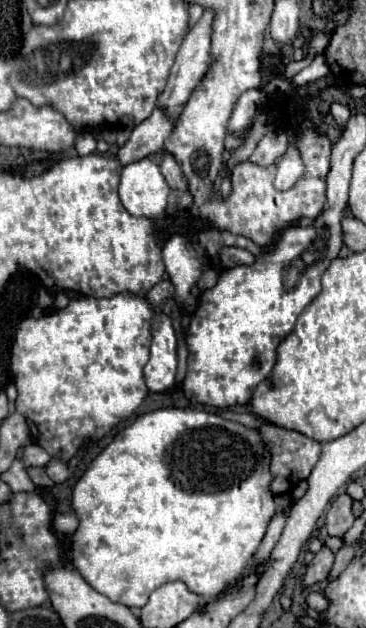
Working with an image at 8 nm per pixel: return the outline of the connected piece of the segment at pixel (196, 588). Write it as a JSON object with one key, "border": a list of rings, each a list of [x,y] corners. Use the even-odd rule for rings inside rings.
{"border":[[[163,408],[153,410],[143,416],[139,416],[133,424],[123,428],[113,442],[87,466],[85,474],[79,478],[79,482],[73,488],[71,506],[75,508],[75,516],[79,518],[79,528],[71,536],[71,562],[79,570],[79,574],[85,578],[87,584],[91,584],[93,590],[105,594],[111,602],[125,604],[129,608],[143,608],[149,600],[149,594],[159,588],[161,584],[181,580],[187,584],[187,588],[203,598],[213,598],[221,594],[233,580],[237,580],[247,564],[251,562],[253,554],[257,552],[269,520],[275,516],[275,498],[271,494],[271,472],[269,472],[269,450],[265,442],[261,440],[257,430],[251,430],[247,426],[241,426],[237,422],[225,420],[217,414],[203,412],[203,410],[179,410],[179,408]]]}

